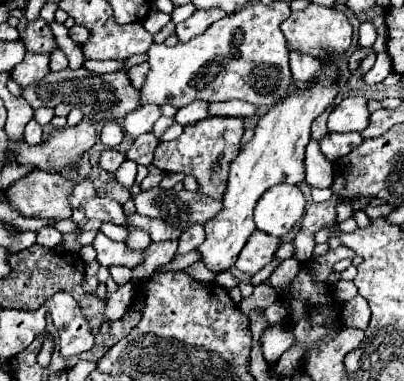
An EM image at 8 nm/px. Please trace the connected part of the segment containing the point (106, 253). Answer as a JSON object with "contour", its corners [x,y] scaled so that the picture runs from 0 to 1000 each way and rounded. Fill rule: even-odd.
{"contour":[[[240,609],[230,630],[230,651],[240,656],[240,685],[252,701],[314,698],[329,703],[339,688],[349,688],[354,661],[324,661],[304,635],[280,635],[255,609]]]}

